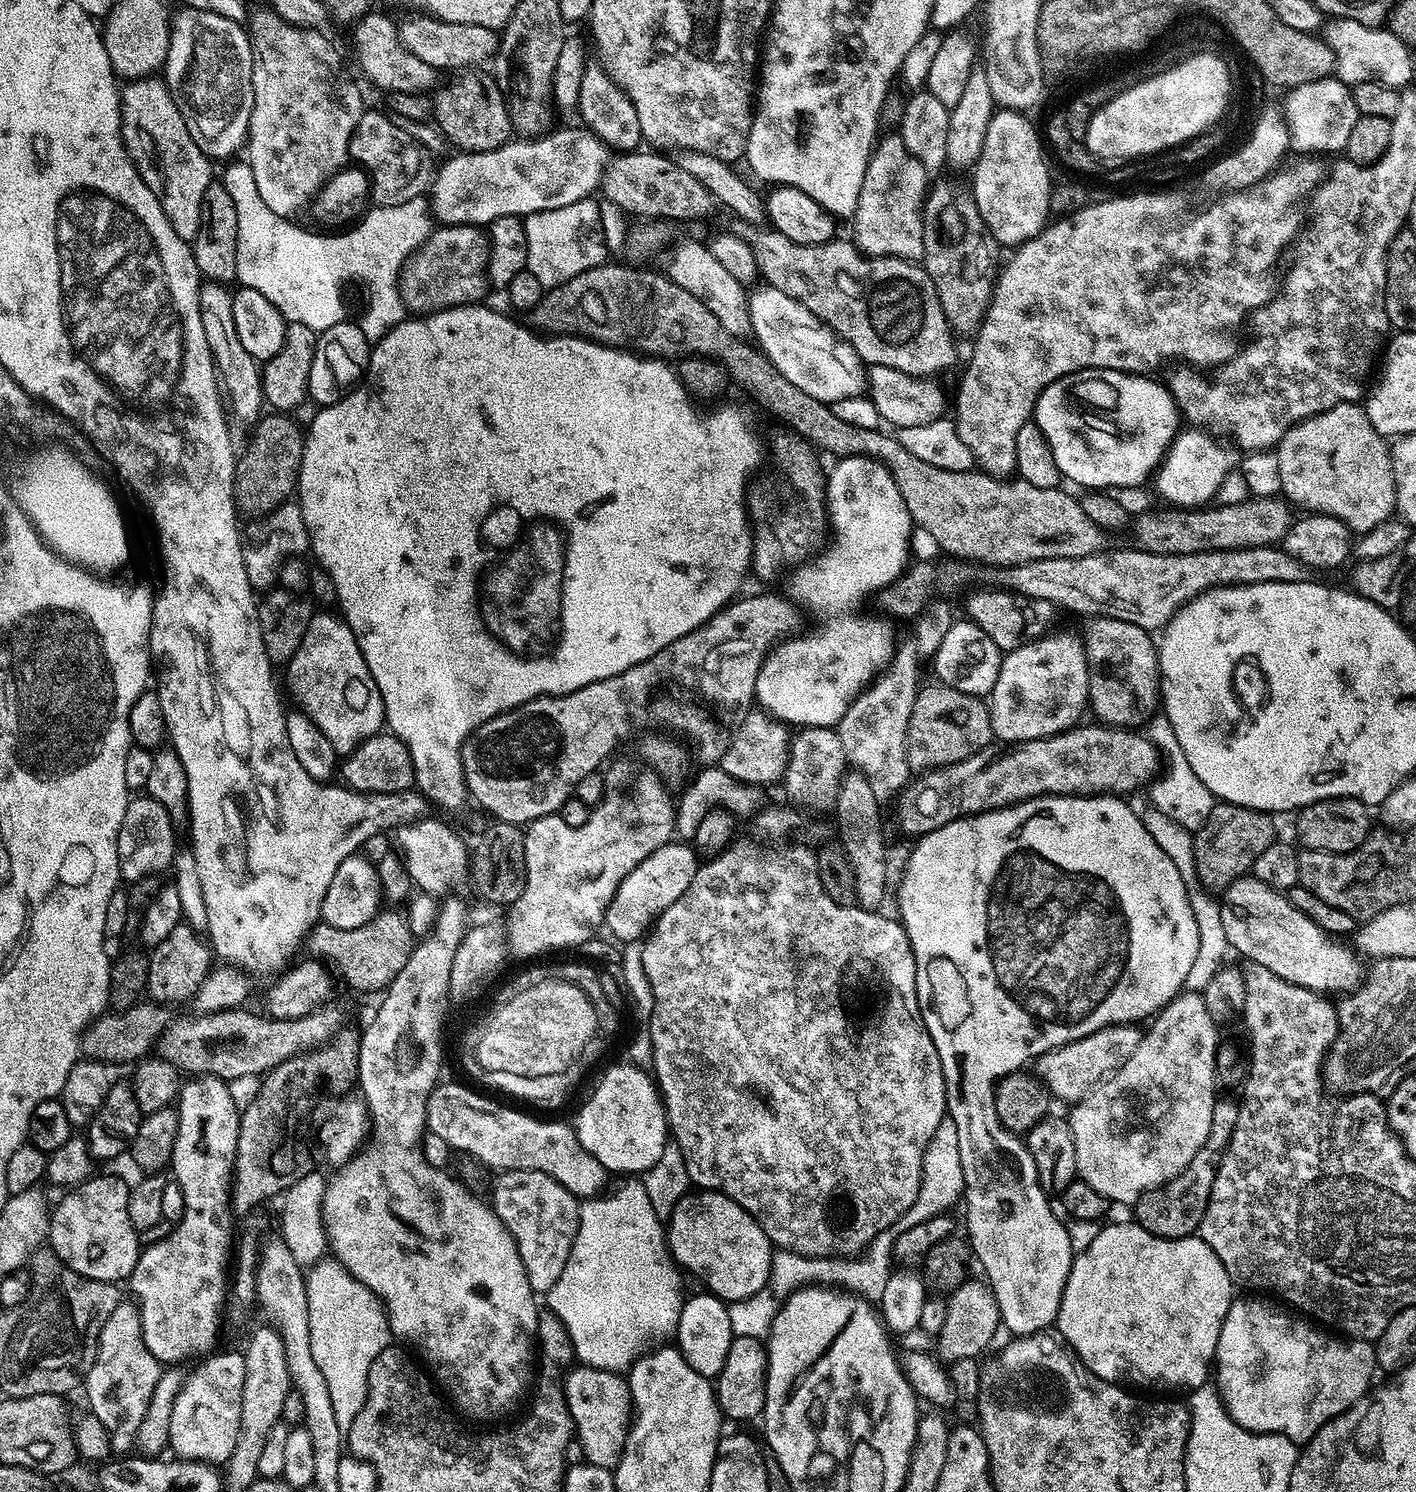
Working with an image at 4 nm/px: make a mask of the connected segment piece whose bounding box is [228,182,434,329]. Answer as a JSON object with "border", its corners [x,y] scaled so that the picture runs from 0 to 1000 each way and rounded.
{"border":[[[178,122],[173,126],[161,126],[162,133],[165,133],[165,141],[168,141],[168,168],[167,168],[167,188],[172,192],[178,192],[196,206],[204,218],[214,214],[237,214],[242,213],[244,207],[243,198],[240,196],[242,188],[257,188],[257,193],[260,195],[261,202],[256,207],[260,214],[272,214],[274,221],[279,216],[277,212],[263,212],[263,209],[287,209],[282,199],[282,184],[285,181],[285,176],[299,164],[306,155],[306,147],[304,139],[299,133],[287,135],[277,139],[263,139],[260,145],[251,151],[249,158],[215,158],[215,155],[209,155],[209,153],[203,153],[203,150],[198,150],[195,143],[185,134],[182,125]]]}

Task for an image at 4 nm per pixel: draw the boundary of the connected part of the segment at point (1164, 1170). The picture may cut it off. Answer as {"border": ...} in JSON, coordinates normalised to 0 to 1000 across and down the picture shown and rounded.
{"border":[[[835,664],[831,667],[827,672],[816,679],[815,683],[810,687],[809,691],[806,694],[804,698],[804,704],[798,706],[798,709],[792,715],[789,716],[785,721],[777,725],[768,735],[759,738],[757,748],[754,749],[754,756],[757,758],[758,763],[758,776],[760,777],[760,788],[765,791],[767,795],[775,798],[780,805],[788,807],[802,808],[802,804],[809,800],[809,798],[815,798],[821,795],[824,791],[828,791],[835,783],[840,782],[840,776],[846,773],[846,771],[852,765],[852,760],[855,759],[856,751],[856,743],[859,741],[860,733],[860,725],[858,717],[858,705],[860,698],[860,688],[857,686],[855,680],[852,680],[852,674],[849,668],[845,665]]]}

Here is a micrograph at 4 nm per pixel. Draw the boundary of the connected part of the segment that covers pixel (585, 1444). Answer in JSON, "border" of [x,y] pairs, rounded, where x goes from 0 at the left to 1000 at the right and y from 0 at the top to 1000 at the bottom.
{"border":[[[404,916],[400,918],[397,927],[405,962],[408,968],[410,965],[410,971],[412,973],[412,978],[423,984],[434,985],[448,948],[443,924],[437,920]]]}

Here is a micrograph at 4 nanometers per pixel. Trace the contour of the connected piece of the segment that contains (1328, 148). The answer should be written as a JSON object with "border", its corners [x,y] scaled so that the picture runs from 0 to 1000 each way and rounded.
{"border":[[[943,50],[932,51],[910,58],[910,65],[905,67],[907,82],[910,83],[912,99],[918,103],[946,103],[951,98],[956,82],[960,78],[956,71],[955,59]]]}

